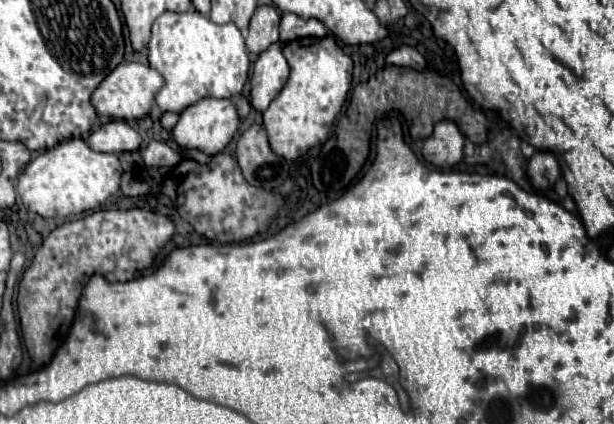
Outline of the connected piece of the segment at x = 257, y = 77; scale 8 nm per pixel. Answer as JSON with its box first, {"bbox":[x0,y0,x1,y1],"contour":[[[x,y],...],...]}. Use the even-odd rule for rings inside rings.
{"bbox":[250,42,290,112],"contour":[[[282,42],[274,44],[262,52],[262,56],[254,64],[254,72],[250,78],[250,104],[254,110],[264,112],[270,102],[278,96],[282,86],[286,84],[290,68],[286,58],[282,56]]]}

